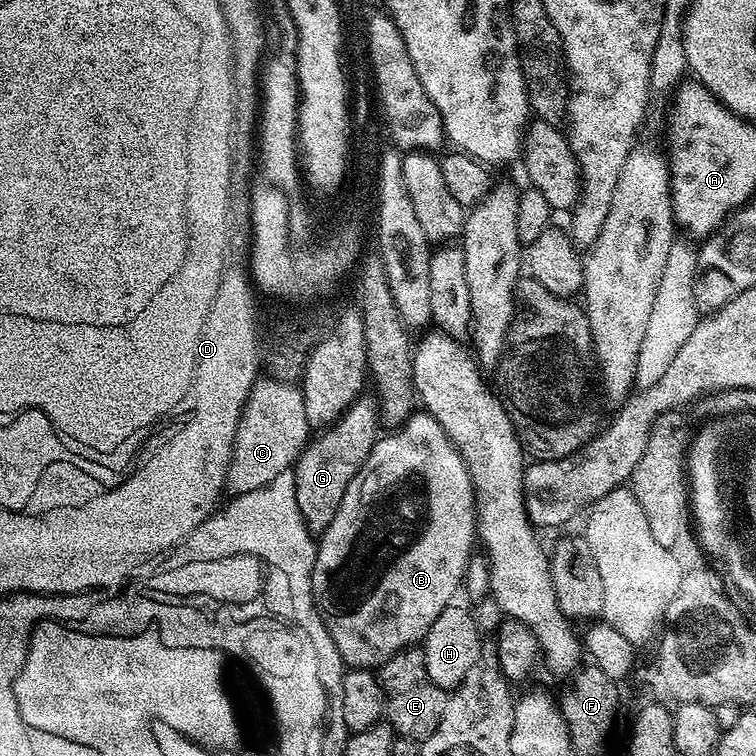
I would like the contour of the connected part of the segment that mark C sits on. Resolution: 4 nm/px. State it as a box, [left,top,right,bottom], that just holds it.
[224,381,312,498]

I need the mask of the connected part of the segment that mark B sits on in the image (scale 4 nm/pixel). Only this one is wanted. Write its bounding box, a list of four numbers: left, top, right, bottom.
[312,410,478,669]

